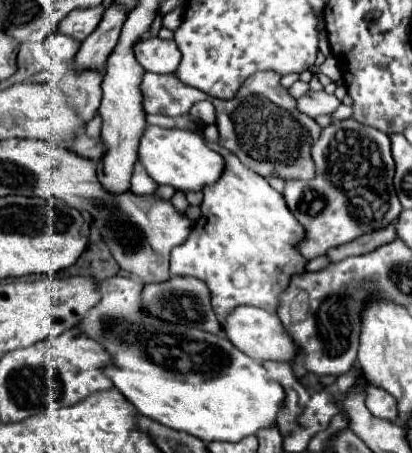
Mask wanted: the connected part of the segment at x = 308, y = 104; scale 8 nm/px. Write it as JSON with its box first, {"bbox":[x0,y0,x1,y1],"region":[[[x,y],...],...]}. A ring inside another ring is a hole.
{"bbox":[297,90,341,118],"region":[[[323,90],[321,92],[307,92],[305,96],[297,98],[297,110],[301,114],[311,116],[311,118],[317,118],[321,114],[333,114],[339,104],[341,102],[333,94],[327,94]]]}

